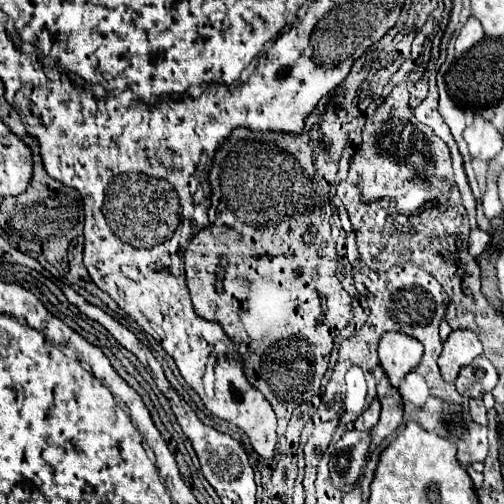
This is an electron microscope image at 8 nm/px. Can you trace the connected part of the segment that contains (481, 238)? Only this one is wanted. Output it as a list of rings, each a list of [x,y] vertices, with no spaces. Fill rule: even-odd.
[[[472,229],[470,239],[468,239],[468,251],[470,251],[470,255],[472,255],[472,257],[482,255],[482,251],[484,251],[486,245],[488,245],[488,241],[490,241],[490,235],[488,235],[486,231],[482,231],[482,229]]]

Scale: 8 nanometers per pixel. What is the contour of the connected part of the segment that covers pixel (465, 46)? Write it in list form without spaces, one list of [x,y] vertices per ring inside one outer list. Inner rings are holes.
[[[470,17],[464,27],[460,29],[458,37],[456,37],[456,55],[468,51],[472,45],[476,45],[480,39],[484,37],[484,29],[480,27],[480,21],[476,21],[476,17]]]

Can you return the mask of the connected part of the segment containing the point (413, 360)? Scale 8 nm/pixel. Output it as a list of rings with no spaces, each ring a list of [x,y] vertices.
[[[388,331],[378,345],[378,357],[392,387],[398,387],[406,373],[410,373],[422,359],[422,345],[414,337],[400,331]]]

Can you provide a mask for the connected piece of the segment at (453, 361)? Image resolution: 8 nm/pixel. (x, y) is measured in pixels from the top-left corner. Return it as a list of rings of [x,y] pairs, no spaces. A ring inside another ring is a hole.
[[[468,329],[452,331],[450,337],[444,341],[444,349],[438,357],[438,367],[444,381],[456,381],[460,367],[468,365],[480,353],[482,353],[482,343],[478,341],[476,333]]]

